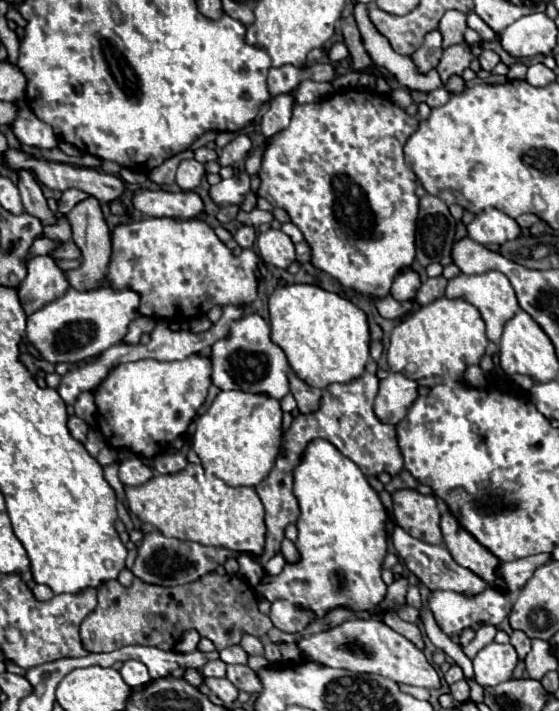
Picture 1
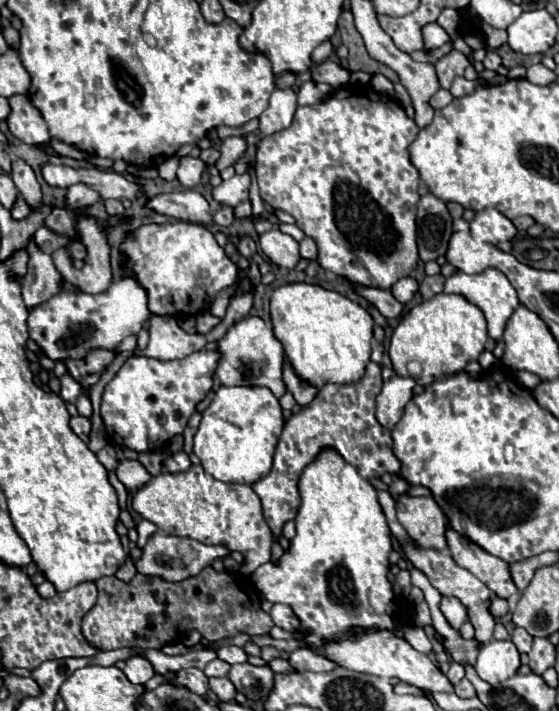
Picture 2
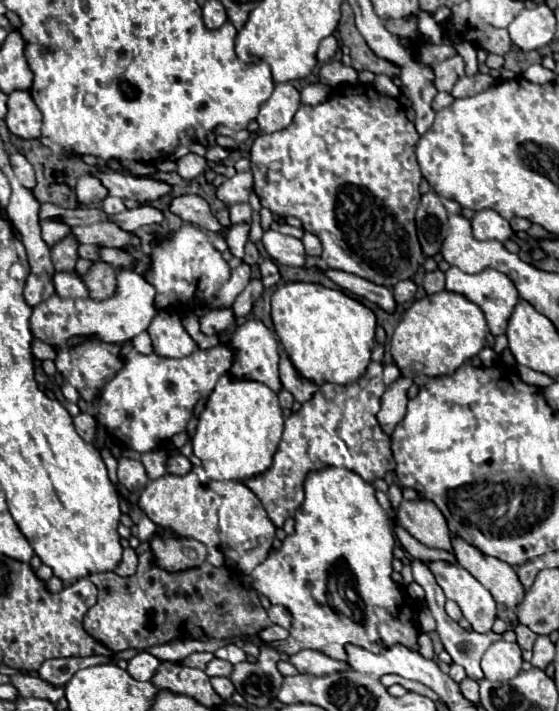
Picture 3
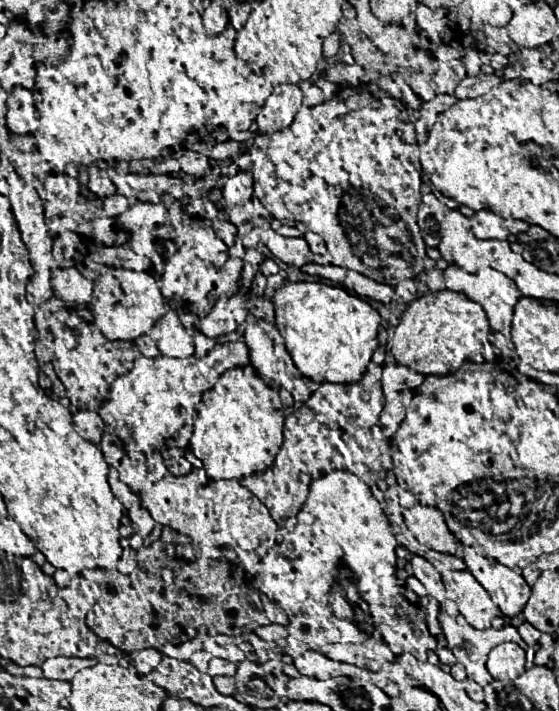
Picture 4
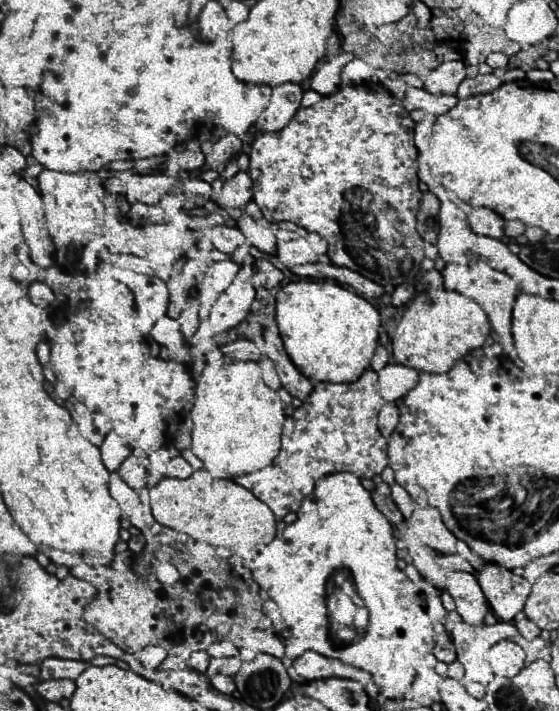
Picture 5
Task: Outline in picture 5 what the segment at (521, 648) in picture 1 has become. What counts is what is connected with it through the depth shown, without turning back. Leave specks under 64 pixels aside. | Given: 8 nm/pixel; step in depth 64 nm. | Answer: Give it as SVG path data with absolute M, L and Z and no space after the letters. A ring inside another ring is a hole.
M528 616L520 618L520 620L516 622L516 628L520 630L520 634L522 634L526 640L534 640L534 638L540 636L540 632L542 632L532 620L528 620Z

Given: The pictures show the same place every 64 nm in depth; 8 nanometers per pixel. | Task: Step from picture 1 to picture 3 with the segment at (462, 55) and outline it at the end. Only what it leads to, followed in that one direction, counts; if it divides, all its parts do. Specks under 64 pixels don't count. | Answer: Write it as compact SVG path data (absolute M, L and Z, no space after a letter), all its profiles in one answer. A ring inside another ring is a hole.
M460 56L448 58L434 66L434 84L440 92L450 92L458 78L464 76L464 60Z

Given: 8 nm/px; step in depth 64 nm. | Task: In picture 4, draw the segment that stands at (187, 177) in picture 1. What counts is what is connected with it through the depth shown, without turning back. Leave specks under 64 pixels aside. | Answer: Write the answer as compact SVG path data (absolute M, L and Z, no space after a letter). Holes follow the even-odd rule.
M184 150L178 160L180 160L182 172L186 172L186 174L198 174L198 172L206 170L206 166L208 166L208 158L204 154L196 154L190 150Z

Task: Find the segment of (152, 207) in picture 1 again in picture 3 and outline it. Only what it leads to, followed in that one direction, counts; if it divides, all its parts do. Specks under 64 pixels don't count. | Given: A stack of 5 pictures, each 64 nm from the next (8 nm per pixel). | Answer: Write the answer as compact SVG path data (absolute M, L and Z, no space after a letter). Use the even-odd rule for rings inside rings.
M194 194L176 196L176 198L172 198L170 210L176 216L180 216L182 220L186 220L186 222L198 226L198 228L204 228L204 230L210 230L210 232L216 232L216 234L220 234L220 230L222 230L220 222L210 212L208 202L202 200L200 196L194 196Z

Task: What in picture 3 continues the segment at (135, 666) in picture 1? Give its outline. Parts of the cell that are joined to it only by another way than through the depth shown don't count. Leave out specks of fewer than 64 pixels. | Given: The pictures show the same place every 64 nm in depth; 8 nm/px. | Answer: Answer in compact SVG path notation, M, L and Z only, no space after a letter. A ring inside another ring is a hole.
M138 652L130 662L128 662L128 672L136 680L150 680L158 668L160 660L152 656L150 652Z

